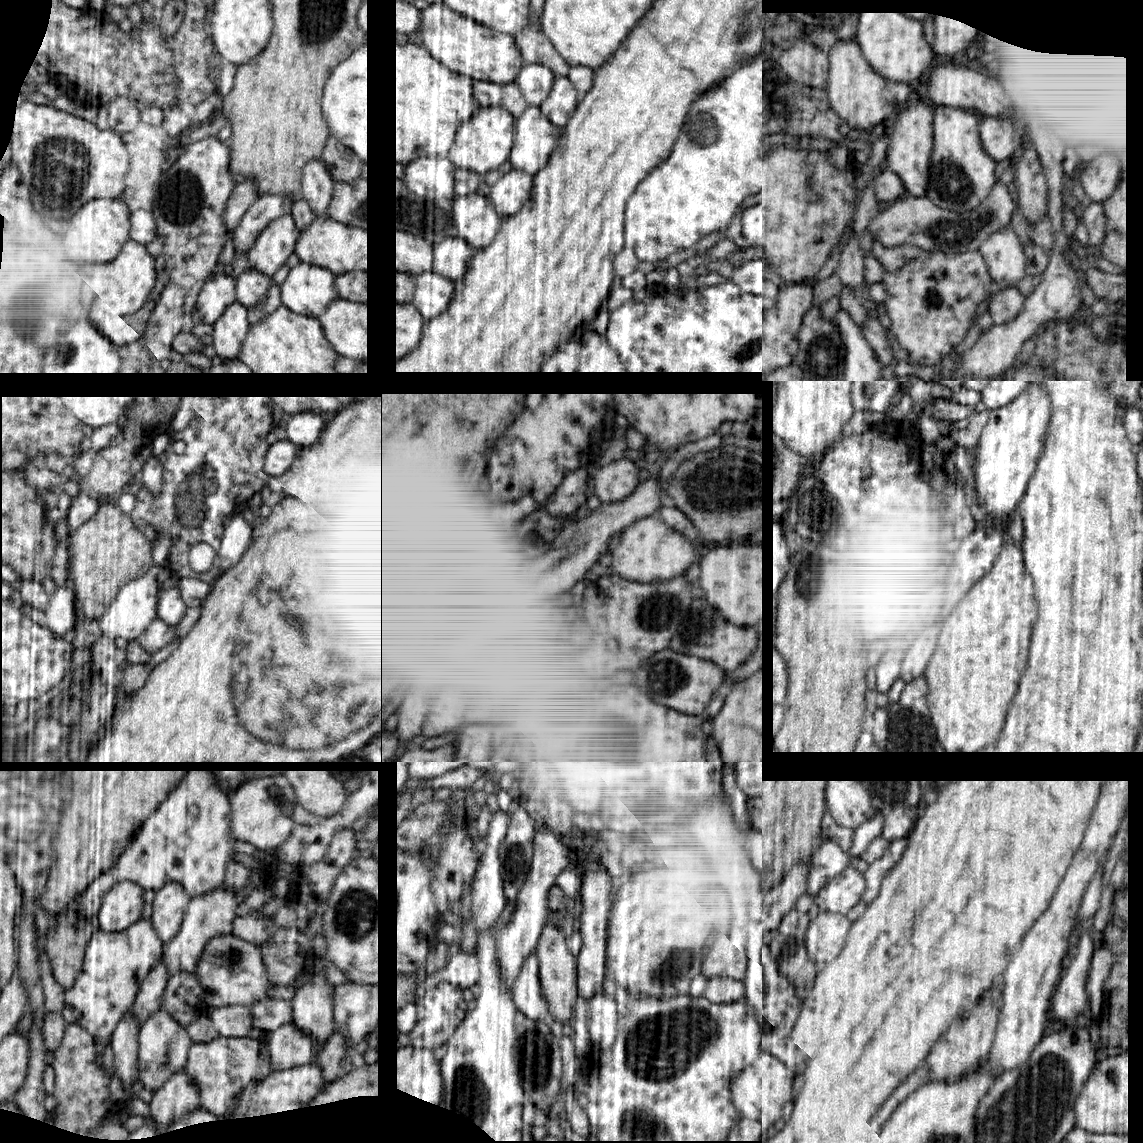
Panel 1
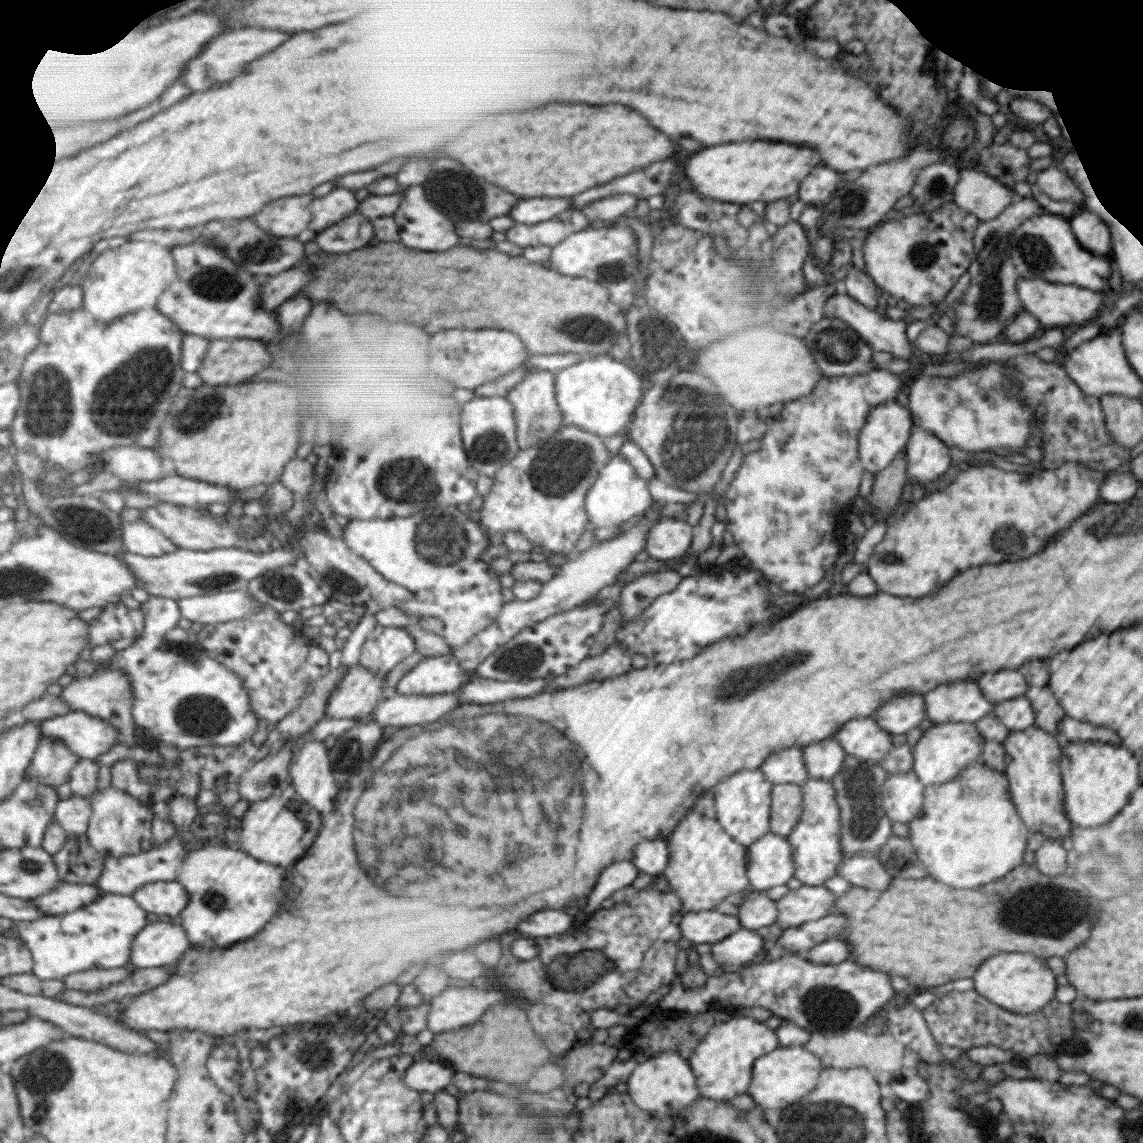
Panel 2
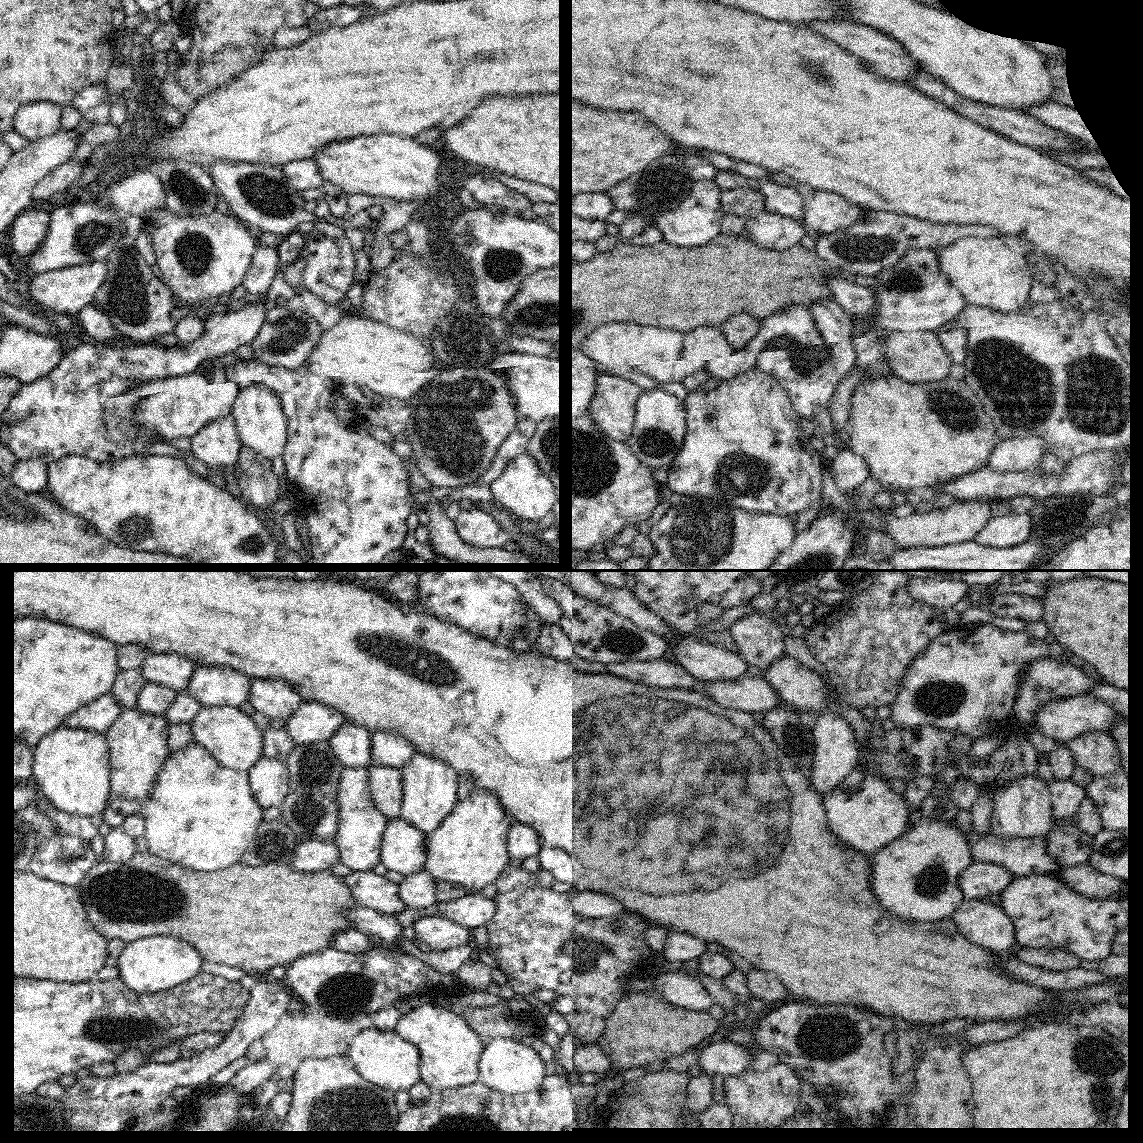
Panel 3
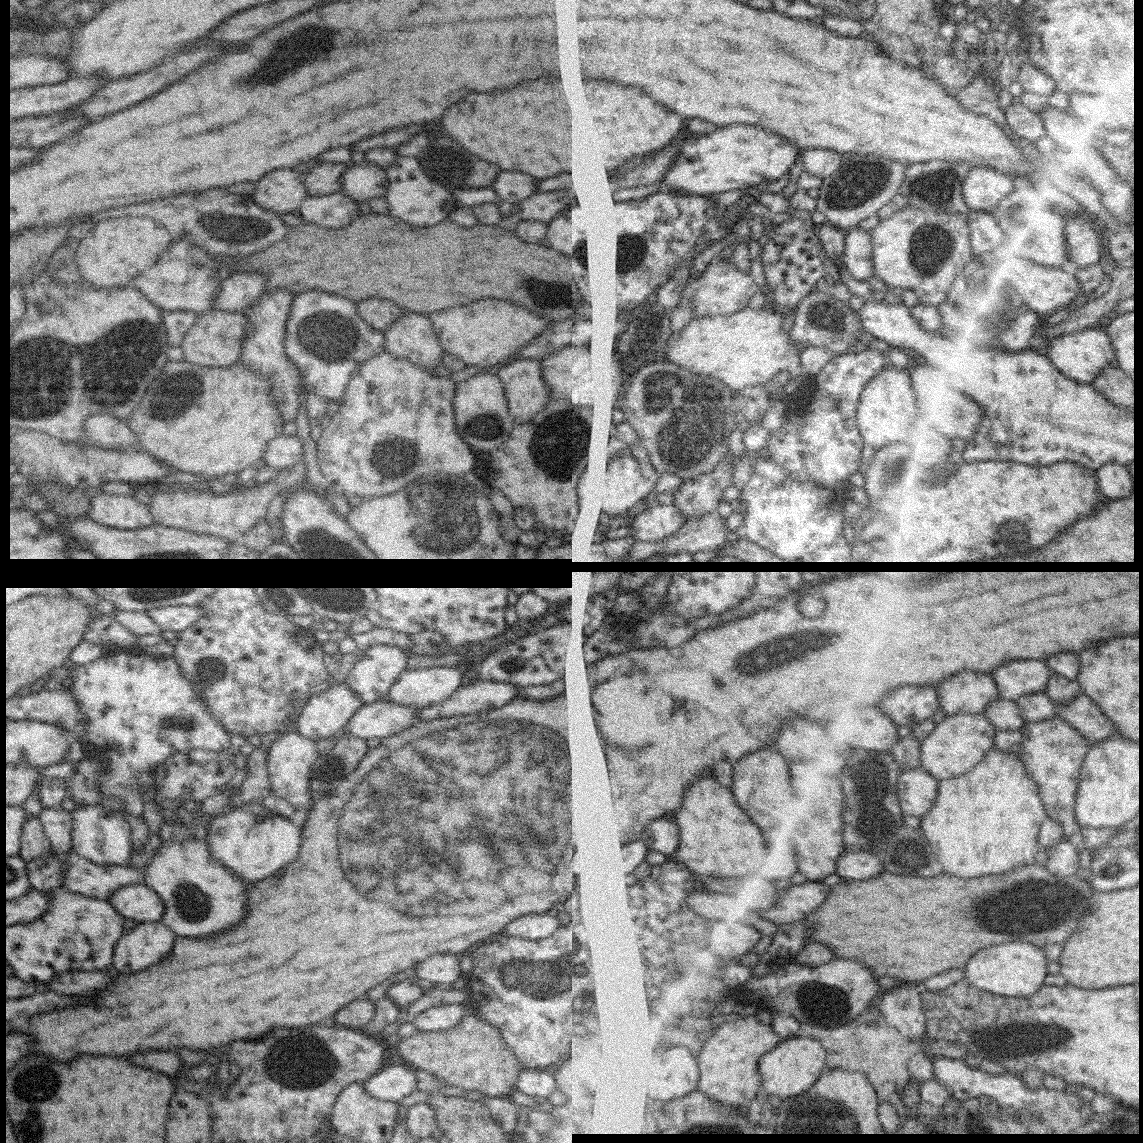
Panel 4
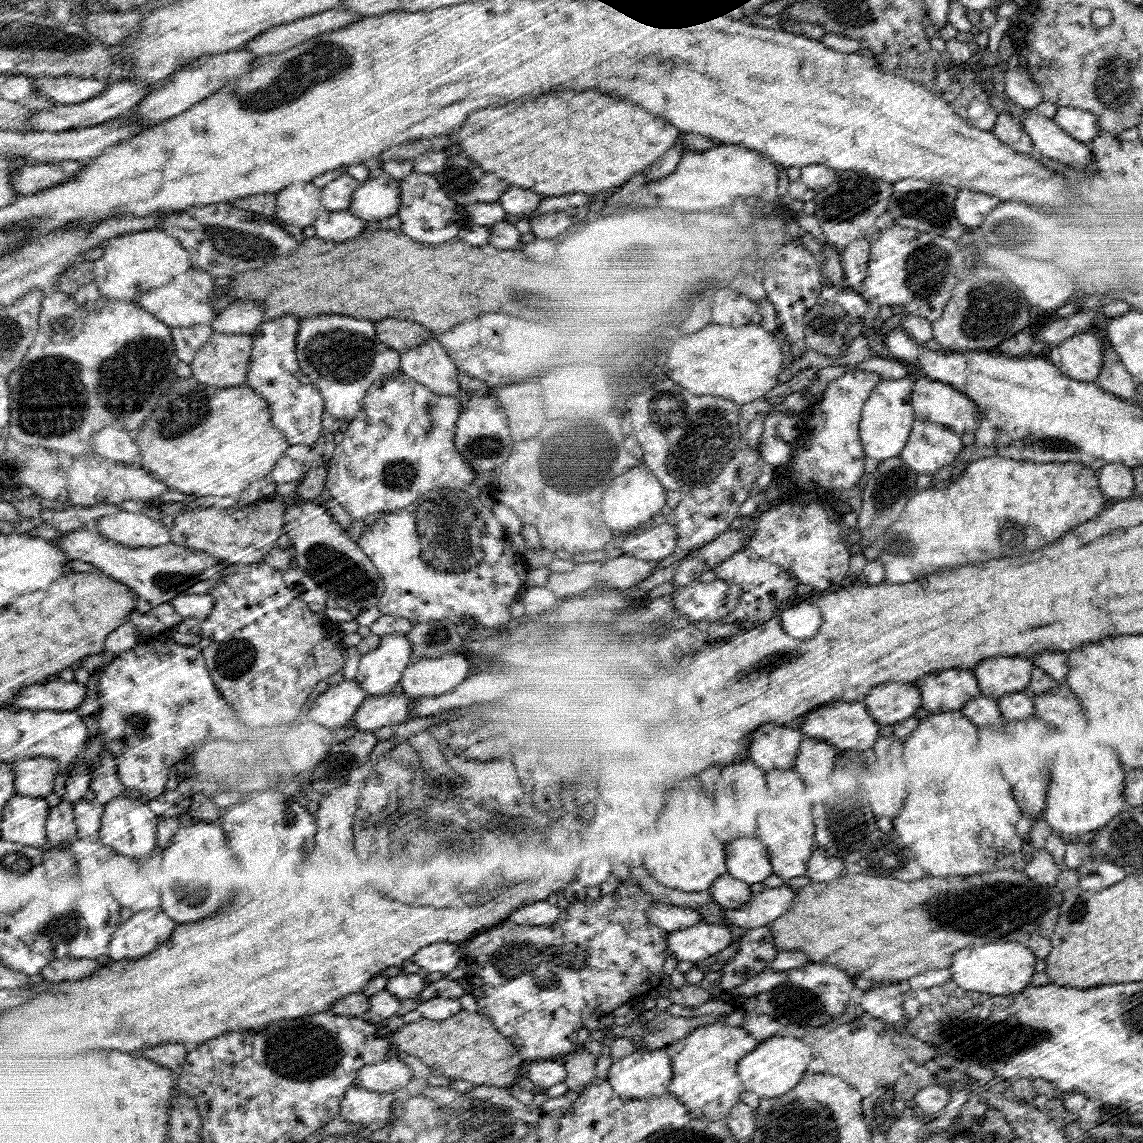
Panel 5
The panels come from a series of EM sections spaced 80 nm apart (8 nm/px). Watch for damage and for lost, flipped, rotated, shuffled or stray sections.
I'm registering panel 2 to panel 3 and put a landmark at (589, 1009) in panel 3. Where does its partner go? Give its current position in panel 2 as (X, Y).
(551, 1025)

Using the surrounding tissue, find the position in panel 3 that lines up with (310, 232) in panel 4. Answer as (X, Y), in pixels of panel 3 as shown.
(799, 250)

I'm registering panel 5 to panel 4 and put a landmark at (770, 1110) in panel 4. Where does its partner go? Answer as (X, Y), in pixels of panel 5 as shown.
(751, 1113)

